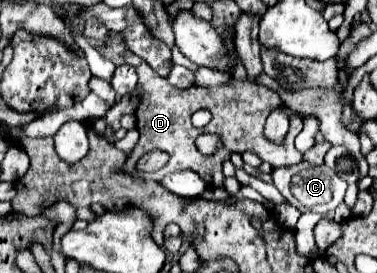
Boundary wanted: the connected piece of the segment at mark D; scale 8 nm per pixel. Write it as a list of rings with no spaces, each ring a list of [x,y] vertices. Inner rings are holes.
[[[115,34],[115,36],[109,36],[105,40],[105,46],[101,50],[103,58],[111,60],[115,66],[121,66],[121,64],[131,64],[135,66],[137,74],[139,74],[139,86],[141,86],[141,104],[135,112],[135,118],[137,118],[137,130],[139,130],[139,142],[137,146],[133,148],[133,152],[129,154],[125,166],[123,166],[123,172],[125,174],[131,174],[135,172],[135,164],[137,160],[151,152],[151,150],[163,150],[171,156],[169,160],[169,172],[175,172],[175,170],[183,170],[183,168],[189,168],[193,172],[197,172],[209,186],[217,188],[223,184],[223,172],[221,172],[221,162],[229,158],[231,152],[245,152],[245,150],[251,150],[262,160],[262,163],[269,163],[273,168],[281,166],[293,166],[293,164],[299,164],[301,162],[301,152],[295,148],[293,140],[295,136],[301,132],[303,128],[303,122],[301,118],[291,112],[291,128],[285,136],[285,140],[281,144],[275,144],[271,142],[269,138],[265,138],[263,134],[263,126],[265,126],[265,120],[269,116],[269,112],[281,104],[281,98],[277,92],[265,88],[265,86],[259,86],[255,82],[237,82],[237,80],[231,80],[231,84],[225,84],[223,88],[199,88],[199,86],[193,86],[193,88],[187,88],[187,90],[179,90],[175,86],[171,86],[165,78],[161,78],[159,74],[153,72],[153,68],[139,56],[135,56],[131,50],[123,48],[123,42],[121,42],[121,34]],[[199,108],[205,108],[209,112],[213,112],[213,120],[209,126],[205,128],[195,128],[191,124],[191,114],[193,110],[199,110]],[[197,134],[217,134],[221,136],[223,140],[223,148],[219,148],[213,156],[203,156],[197,146],[195,146],[195,138]]]

